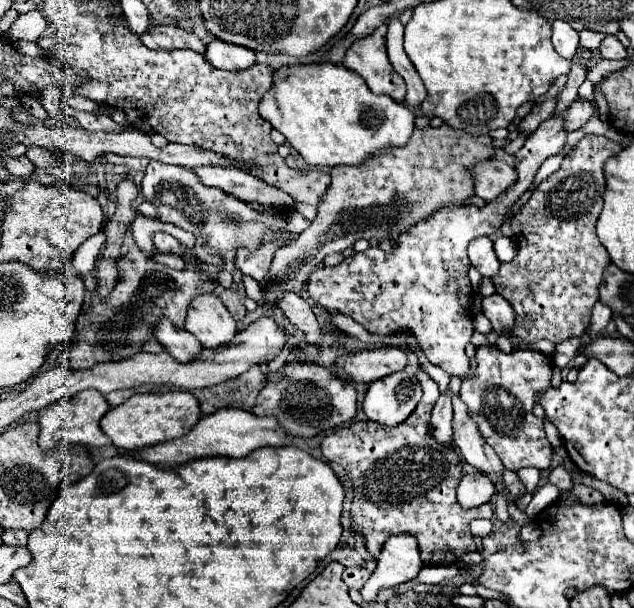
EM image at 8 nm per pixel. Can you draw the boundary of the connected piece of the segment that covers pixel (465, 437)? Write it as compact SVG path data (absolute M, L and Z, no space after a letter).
M450 377L449 389L453 394L453 440L455 446L459 446L461 456L465 458L467 464L479 468L483 474L487 474L491 478L491 482L497 488L497 502L495 502L495 514L501 522L509 522L509 502L503 494L505 482L503 482L503 472L505 466L501 466L501 460L497 458L495 450L489 448L489 444L485 442L485 438L481 438L475 422L471 420L467 406L461 402L459 398L460 386L462 380L458 377Z

